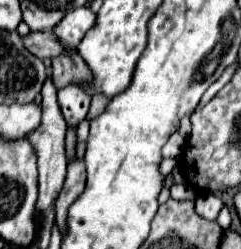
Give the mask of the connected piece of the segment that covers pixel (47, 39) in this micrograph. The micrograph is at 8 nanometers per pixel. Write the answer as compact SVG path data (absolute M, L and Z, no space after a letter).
M30 32L28 36L22 36L26 50L38 58L52 58L62 52L62 42L52 32Z

